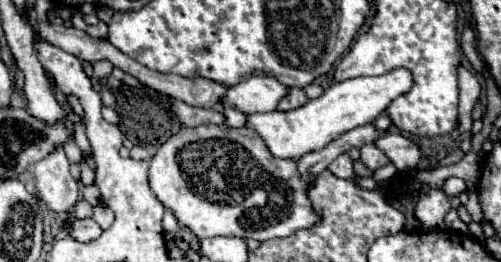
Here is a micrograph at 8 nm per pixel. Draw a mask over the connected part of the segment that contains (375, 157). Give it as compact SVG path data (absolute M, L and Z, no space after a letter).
M367 144L367 146L361 148L361 162L363 162L367 168L371 168L371 170L389 164L387 156L385 156L383 152L379 152L373 144Z

